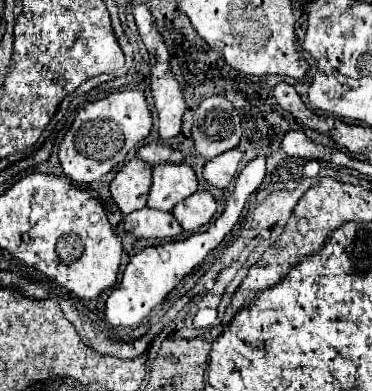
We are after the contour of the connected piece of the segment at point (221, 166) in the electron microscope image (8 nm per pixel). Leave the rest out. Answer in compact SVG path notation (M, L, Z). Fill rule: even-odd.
M238 148L212 158L204 166L206 182L210 186L214 186L214 188L226 188L234 180L234 176L236 176L236 168L238 168L240 160L242 160L242 154L240 154Z

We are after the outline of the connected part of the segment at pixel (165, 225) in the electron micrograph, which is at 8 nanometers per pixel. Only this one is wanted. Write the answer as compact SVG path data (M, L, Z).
M142 208L124 218L124 228L138 238L158 238L172 240L182 234L178 220L170 212L156 208Z

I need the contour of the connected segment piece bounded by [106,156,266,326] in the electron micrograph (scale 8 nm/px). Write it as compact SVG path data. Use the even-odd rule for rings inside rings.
M264 156L254 158L244 166L242 174L238 176L234 194L230 196L226 210L206 232L192 234L184 240L172 240L158 246L148 246L140 250L136 256L132 256L130 264L124 270L122 282L112 290L112 294L106 300L106 322L112 326L138 326L148 316L148 312L154 306L158 306L164 300L164 296L224 240L224 236L236 224L246 198L262 184L264 176L266 176L266 158Z

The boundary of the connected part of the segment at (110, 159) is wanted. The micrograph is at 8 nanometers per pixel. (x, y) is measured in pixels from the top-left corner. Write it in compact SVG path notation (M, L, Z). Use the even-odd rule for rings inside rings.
M124 90L110 94L104 100L90 102L86 108L78 112L74 124L70 126L60 144L58 158L64 174L78 184L100 180L114 166L126 160L130 150L150 134L152 124L154 124L152 112L146 104L144 94L138 90Z

